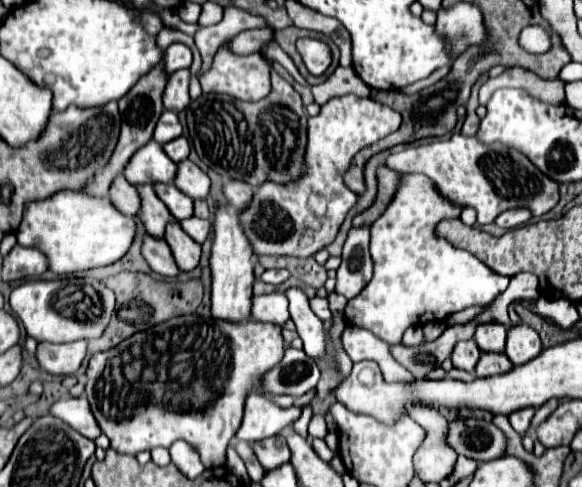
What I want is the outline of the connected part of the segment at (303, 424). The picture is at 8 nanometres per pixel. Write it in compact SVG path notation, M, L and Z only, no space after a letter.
M305 406L305 408L303 408L303 414L301 414L301 418L293 422L293 430L295 430L297 434L301 434L303 438L309 438L309 434L307 434L307 426L309 426L309 420L311 420L311 416L313 416L313 412L311 412L311 406Z

